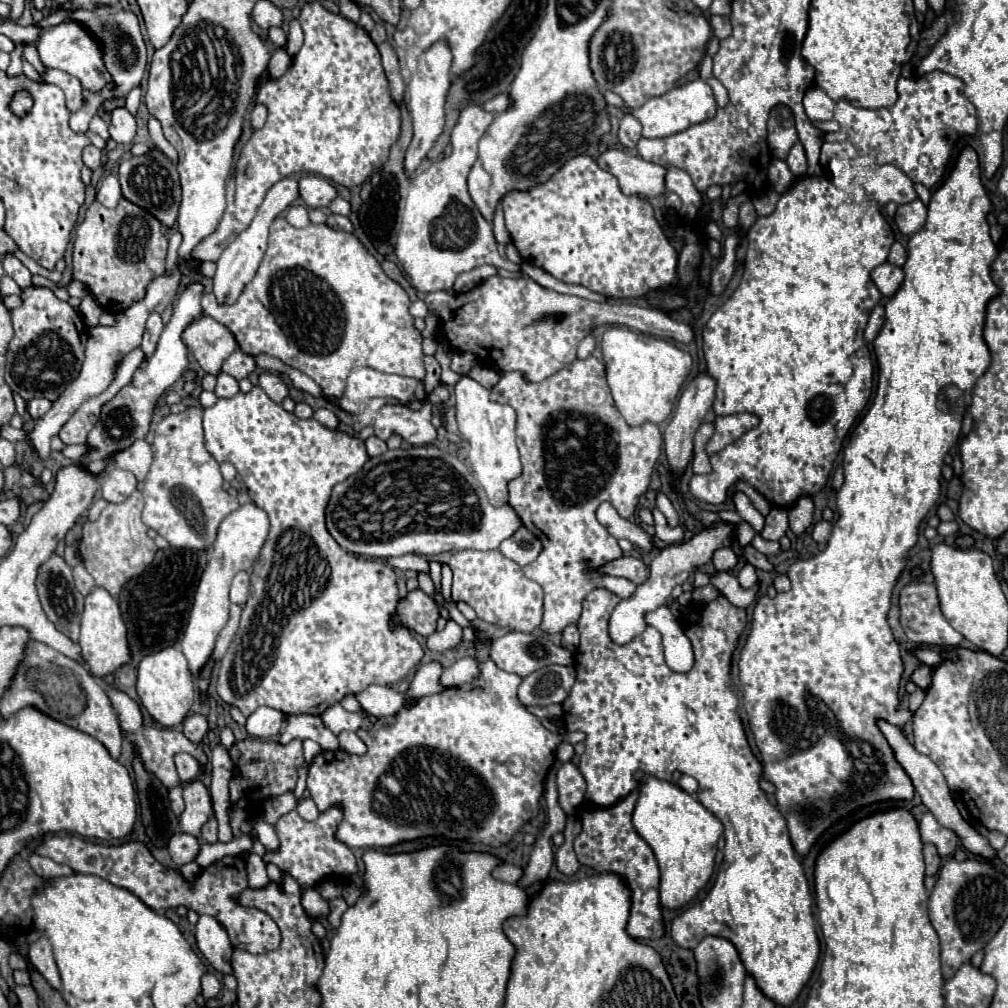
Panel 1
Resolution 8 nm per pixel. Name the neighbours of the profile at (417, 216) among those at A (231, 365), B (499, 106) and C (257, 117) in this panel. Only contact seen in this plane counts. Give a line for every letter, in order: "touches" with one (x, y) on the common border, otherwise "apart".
A: apart
B: touches (485, 110)
C: apart

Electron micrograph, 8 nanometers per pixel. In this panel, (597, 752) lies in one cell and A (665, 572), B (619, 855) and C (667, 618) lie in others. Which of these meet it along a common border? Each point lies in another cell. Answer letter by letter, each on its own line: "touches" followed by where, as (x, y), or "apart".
A: touches (608, 631)
B: touches (609, 806)
C: touches (663, 650)

